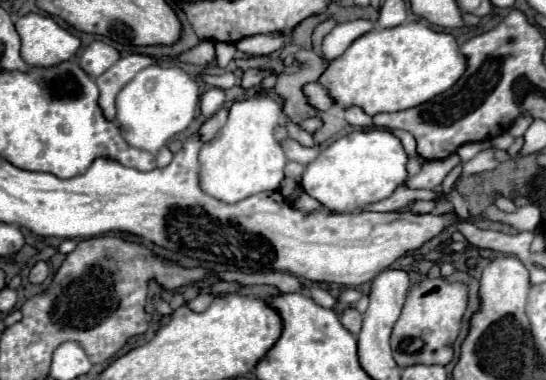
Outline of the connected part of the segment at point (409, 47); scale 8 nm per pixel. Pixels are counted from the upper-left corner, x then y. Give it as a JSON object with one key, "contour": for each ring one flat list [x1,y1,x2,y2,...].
{"contour":[[420,21,390,29,374,29,360,35,344,55,332,59,318,83,324,85,342,109,352,105,368,115,404,111,450,89,466,69,464,55,450,33,430,29]]}

